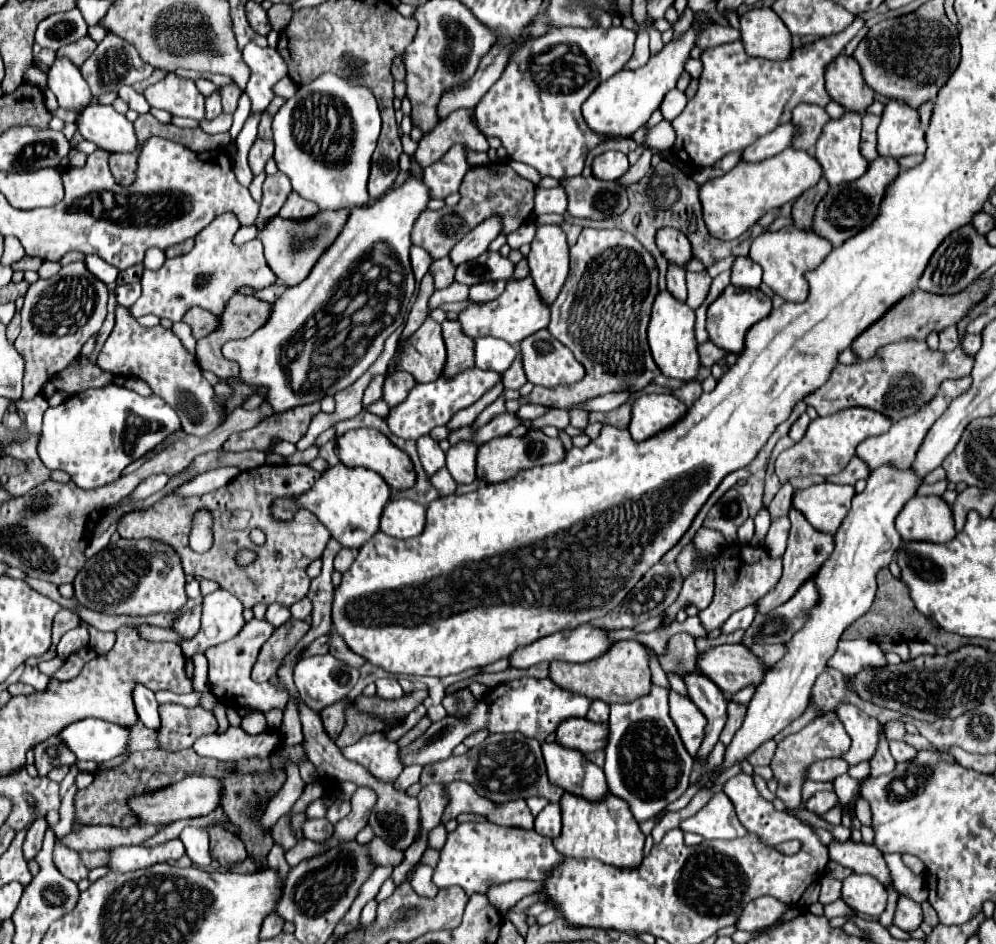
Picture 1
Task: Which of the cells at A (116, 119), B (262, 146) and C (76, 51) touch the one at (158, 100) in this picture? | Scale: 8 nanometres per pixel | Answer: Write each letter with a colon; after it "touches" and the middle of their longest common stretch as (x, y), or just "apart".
A: apart
B: apart
C: apart

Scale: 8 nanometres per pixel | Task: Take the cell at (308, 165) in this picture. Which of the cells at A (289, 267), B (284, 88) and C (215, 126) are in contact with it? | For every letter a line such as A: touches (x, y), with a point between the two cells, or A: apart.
A: touches (335, 209)
B: touches (294, 94)
C: apart

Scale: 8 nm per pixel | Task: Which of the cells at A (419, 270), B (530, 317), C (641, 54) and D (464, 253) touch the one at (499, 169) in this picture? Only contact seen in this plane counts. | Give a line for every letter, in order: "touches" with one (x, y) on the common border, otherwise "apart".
A: touches (424, 249)
B: apart
C: apart
D: touches (474, 228)

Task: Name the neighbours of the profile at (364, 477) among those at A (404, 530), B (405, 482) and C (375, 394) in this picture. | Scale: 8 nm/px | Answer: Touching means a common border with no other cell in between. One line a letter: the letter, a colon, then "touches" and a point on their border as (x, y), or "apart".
A: touches (382, 512)
B: touches (372, 471)
C: apart

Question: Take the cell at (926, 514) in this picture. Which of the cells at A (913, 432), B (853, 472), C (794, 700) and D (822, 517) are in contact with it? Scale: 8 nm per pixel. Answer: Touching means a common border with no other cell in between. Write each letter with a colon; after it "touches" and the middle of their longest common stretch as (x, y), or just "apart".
A: apart
B: apart
C: touches (896, 518)
D: apart

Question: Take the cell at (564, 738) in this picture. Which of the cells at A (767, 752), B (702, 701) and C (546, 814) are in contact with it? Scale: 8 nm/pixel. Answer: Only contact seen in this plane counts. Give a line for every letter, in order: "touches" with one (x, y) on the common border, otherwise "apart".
A: apart
B: apart
C: apart

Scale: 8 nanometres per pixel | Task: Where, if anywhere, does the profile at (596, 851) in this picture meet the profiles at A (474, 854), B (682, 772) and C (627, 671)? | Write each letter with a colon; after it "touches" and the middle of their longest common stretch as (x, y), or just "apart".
A: touches (556, 849)
B: touches (627, 804)
C: apart

